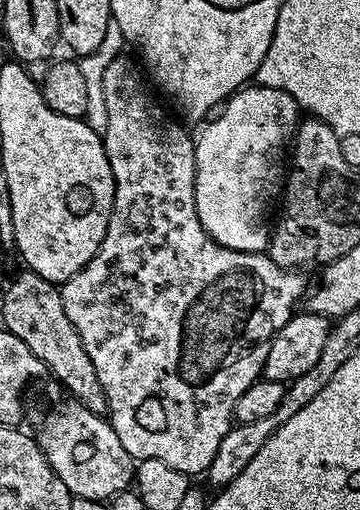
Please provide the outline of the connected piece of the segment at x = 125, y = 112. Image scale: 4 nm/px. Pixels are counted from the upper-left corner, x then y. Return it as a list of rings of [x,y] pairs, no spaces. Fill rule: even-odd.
[[[120,55],[105,68],[101,78],[102,94],[105,95],[107,130],[101,134],[103,146],[109,159],[109,167],[115,180],[115,198],[111,208],[109,227],[105,231],[105,239],[97,251],[97,255],[68,281],[62,282],[61,292],[65,303],[65,315],[69,315],[69,323],[77,327],[77,335],[81,335],[81,343],[85,343],[85,351],[97,371],[97,379],[101,379],[101,387],[105,387],[107,396],[107,413],[111,425],[117,431],[117,439],[121,439],[121,447],[129,451],[136,461],[145,459],[161,459],[161,463],[169,463],[177,471],[188,475],[206,474],[207,468],[213,463],[213,455],[217,455],[217,447],[221,447],[221,439],[231,430],[235,421],[237,399],[249,391],[254,381],[263,377],[265,355],[269,355],[271,340],[285,323],[297,312],[295,304],[304,300],[309,289],[309,281],[302,277],[302,272],[288,271],[277,267],[266,252],[250,253],[249,251],[233,251],[229,247],[218,245],[201,227],[201,219],[197,215],[195,202],[195,141],[173,118],[155,102],[156,94],[147,90],[148,82],[145,73],[138,64]]]

